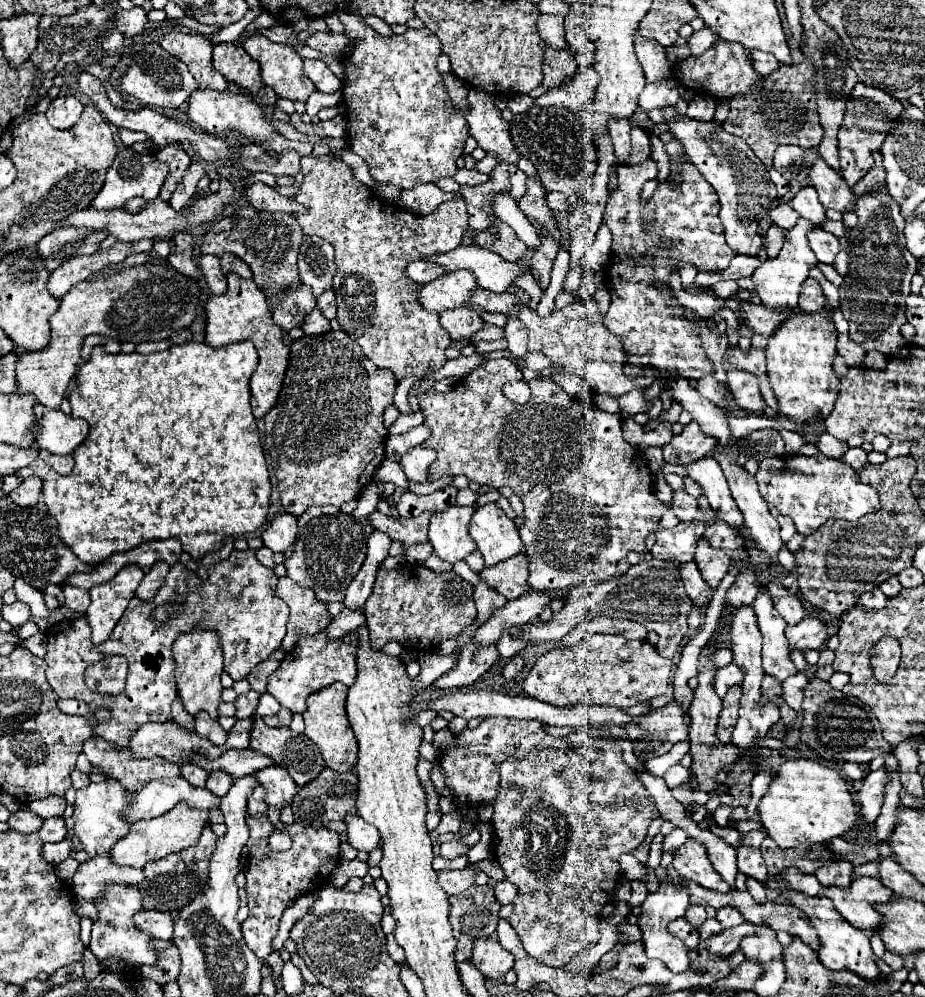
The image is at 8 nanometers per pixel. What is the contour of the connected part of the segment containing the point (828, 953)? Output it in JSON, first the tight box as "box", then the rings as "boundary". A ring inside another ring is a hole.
{"box":[782,891,880,979],"boundary":[[[784,891],[782,895],[786,897],[786,901],[790,905],[796,905],[800,911],[804,911],[806,917],[810,919],[810,925],[814,925],[814,929],[818,931],[818,937],[820,937],[818,959],[822,961],[824,967],[828,967],[828,969],[850,969],[850,971],[854,971],[866,979],[878,977],[880,969],[874,963],[870,939],[866,937],[864,931],[852,927],[846,919],[842,919],[842,915],[834,909],[834,905],[828,897],[808,897],[808,895],[798,893],[798,891]],[[826,945],[830,945],[830,947],[826,947]]]}

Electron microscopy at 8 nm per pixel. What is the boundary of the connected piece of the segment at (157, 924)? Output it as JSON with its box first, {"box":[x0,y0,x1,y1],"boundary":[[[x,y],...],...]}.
{"box":[134,909,174,939],"boundary":[[[142,909],[140,913],[134,915],[134,923],[138,929],[150,933],[156,939],[172,939],[172,933],[174,933],[172,913]]]}

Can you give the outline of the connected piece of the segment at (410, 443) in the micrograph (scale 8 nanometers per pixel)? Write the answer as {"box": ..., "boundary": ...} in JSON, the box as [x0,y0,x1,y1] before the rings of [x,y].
{"box":[386,425,430,463],"boundary":[[[424,425],[414,427],[414,429],[420,429],[420,437],[416,437],[414,433],[404,433],[404,435],[396,435],[396,437],[388,437],[388,441],[386,441],[386,459],[388,461],[400,463],[400,459],[412,447],[416,447],[418,443],[422,443],[422,441],[426,441],[430,437],[430,431]]]}

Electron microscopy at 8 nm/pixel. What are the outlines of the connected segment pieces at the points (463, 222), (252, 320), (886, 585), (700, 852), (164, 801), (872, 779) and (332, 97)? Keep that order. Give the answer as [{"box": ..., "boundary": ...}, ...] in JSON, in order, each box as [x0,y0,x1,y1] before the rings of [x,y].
[{"box":[296,157,468,379],"boundary":[[[302,157],[304,181],[296,195],[296,201],[306,207],[306,213],[298,213],[296,219],[306,235],[318,235],[326,239],[336,251],[336,321],[340,329],[348,333],[362,347],[364,355],[378,367],[390,369],[396,379],[408,375],[424,375],[426,371],[438,369],[446,363],[446,347],[450,345],[450,335],[442,329],[438,313],[430,313],[420,307],[416,299],[418,283],[404,277],[404,267],[410,261],[428,257],[432,253],[452,251],[460,245],[462,235],[468,231],[468,213],[464,199],[452,199],[438,205],[430,215],[414,215],[404,207],[376,197],[364,183],[356,181],[352,169],[344,161],[332,157]]]},{"box":[204,273,290,417],"boundary":[[[228,273],[226,293],[222,297],[216,295],[208,297],[204,311],[206,311],[206,343],[210,343],[212,347],[224,347],[228,343],[238,343],[244,339],[250,339],[254,343],[260,355],[260,363],[254,375],[250,377],[250,393],[252,393],[250,405],[254,417],[264,417],[278,399],[278,391],[282,387],[290,353],[288,345],[284,345],[282,341],[282,329],[278,329],[278,325],[274,325],[270,317],[266,295],[252,279],[242,279],[236,273]]]},{"box":[880,577,902,597],"boundary":[[[892,577],[892,579],[884,581],[884,583],[880,583],[880,589],[882,589],[882,593],[884,593],[886,597],[896,597],[896,595],[900,593],[902,585],[900,585],[900,581],[898,581],[896,577]]]},{"box":[674,841,730,893],"boundary":[[[686,841],[676,849],[674,857],[674,869],[680,877],[694,881],[706,889],[728,893],[730,887],[722,881],[720,873],[710,865],[710,859],[706,857],[706,845],[698,845],[698,841]]]},{"box":[122,777,220,823],"boundary":[[[172,777],[172,779],[156,779],[150,781],[150,785],[136,791],[136,797],[132,799],[132,807],[128,805],[122,811],[122,817],[126,817],[130,823],[138,819],[150,819],[158,817],[166,811],[170,811],[176,803],[186,803],[190,809],[218,809],[220,797],[214,797],[204,787],[190,785],[184,777]]]},{"box":[858,767,892,823],"boundary":[[[880,767],[876,771],[870,771],[864,779],[862,789],[858,791],[858,803],[860,803],[860,815],[866,819],[866,823],[874,823],[884,801],[886,785],[890,783],[892,773],[886,767]]]},{"box":[306,91,342,117],"boundary":[[[314,91],[314,93],[308,97],[308,101],[306,101],[306,113],[308,113],[310,117],[314,117],[320,109],[338,105],[340,99],[342,99],[340,93],[318,93],[318,91]]]}]

